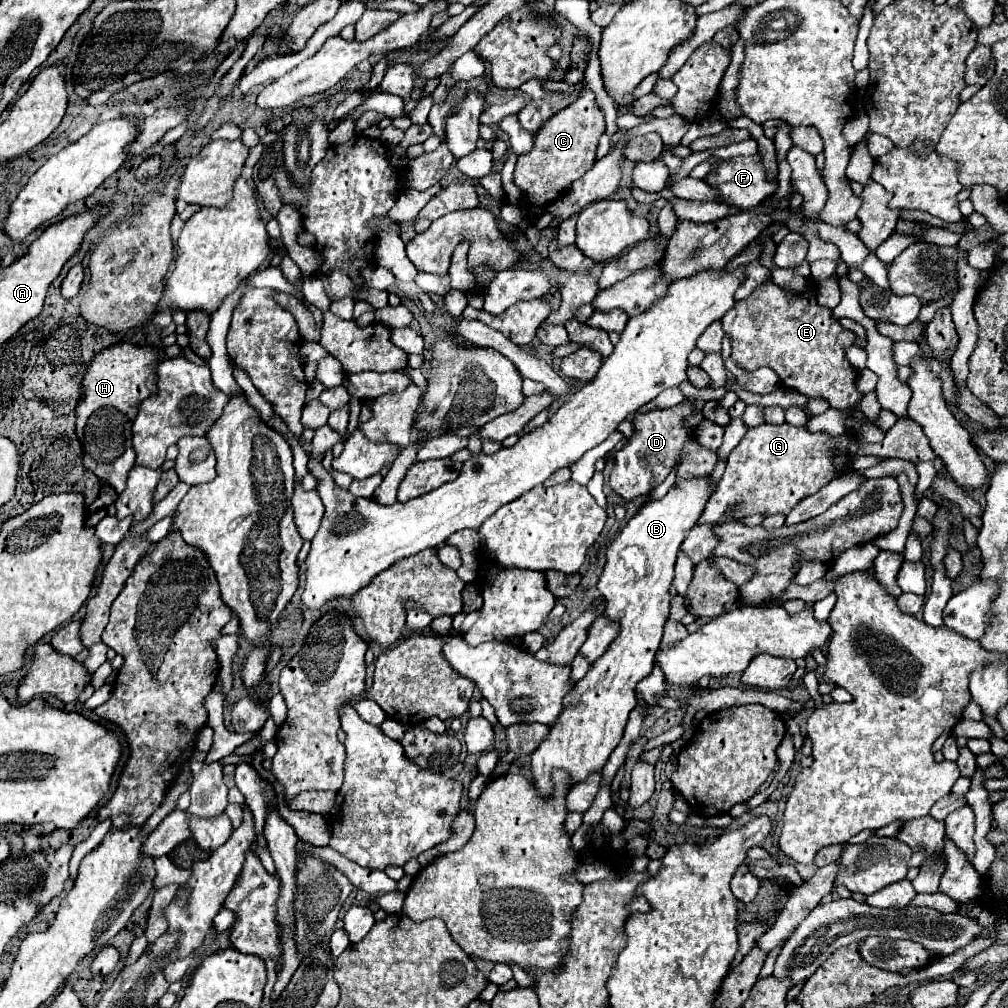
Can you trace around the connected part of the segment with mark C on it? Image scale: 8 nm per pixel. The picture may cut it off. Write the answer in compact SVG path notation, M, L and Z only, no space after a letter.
M583 92L573 104L569 104L567 108L559 110L557 114L553 114L535 134L533 138L533 148L529 154L519 154L517 158L517 166L513 172L513 182L517 184L517 188L521 190L521 194L525 196L525 202L529 208L533 208L533 216L541 214L541 208L545 208L547 204L555 202L577 178L581 178L587 170L591 170L591 166L595 164L595 152L597 152L597 142L599 136L605 132L605 118L603 112L597 108L595 104L595 94L593 92Z

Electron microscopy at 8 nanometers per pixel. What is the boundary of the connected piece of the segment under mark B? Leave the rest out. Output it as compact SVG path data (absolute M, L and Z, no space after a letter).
M709 476L683 480L681 486L671 488L665 498L647 502L607 548L607 562L597 588L605 600L603 616L619 624L619 634L605 654L589 668L585 678L575 684L575 690L567 694L559 722L549 726L547 738L531 756L535 788L541 794L553 792L551 770L567 770L573 784L581 782L591 772L601 770L619 744L627 716L637 706L635 686L651 674L655 666L655 652L659 650L663 626L669 618L669 588L673 582L675 558L679 546L711 498L709 482Z

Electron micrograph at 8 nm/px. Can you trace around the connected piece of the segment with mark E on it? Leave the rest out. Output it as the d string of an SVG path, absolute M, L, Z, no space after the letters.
M765 284L765 286L757 288L749 298L737 302L733 306L733 310L723 316L721 322L723 322L725 334L731 336L731 344L733 344L731 358L740 367L750 372L763 366L773 368L779 374L783 386L793 388L793 390L805 394L807 398L825 398L831 404L831 408L837 408L847 414L853 414L859 410L859 402L863 396L855 390L857 374L843 354L845 346L851 346L855 342L855 334L845 330L839 322L835 322L831 318L829 308L823 308L817 304L817 286L815 284L811 284L801 296L791 296L775 284Z

